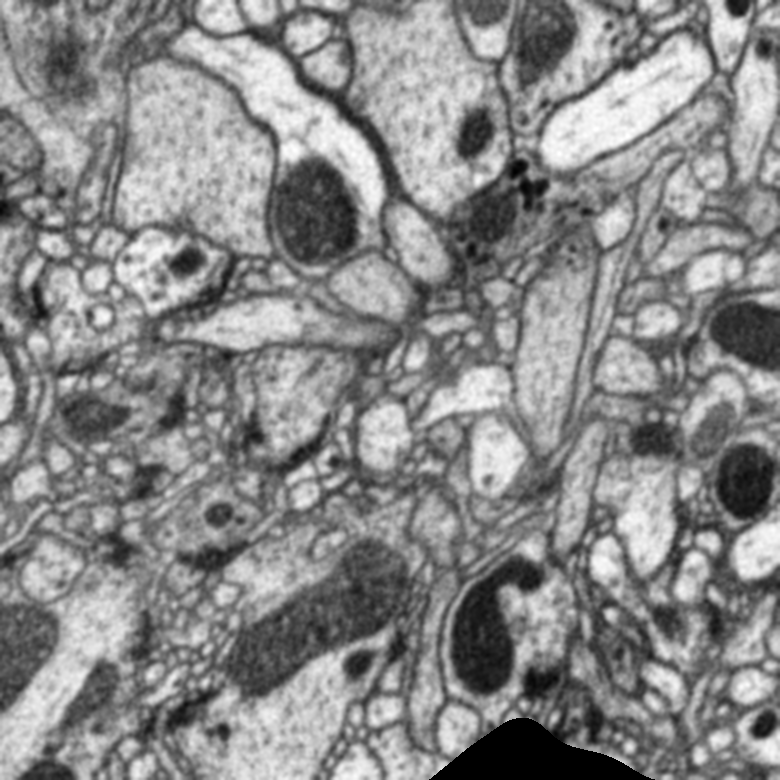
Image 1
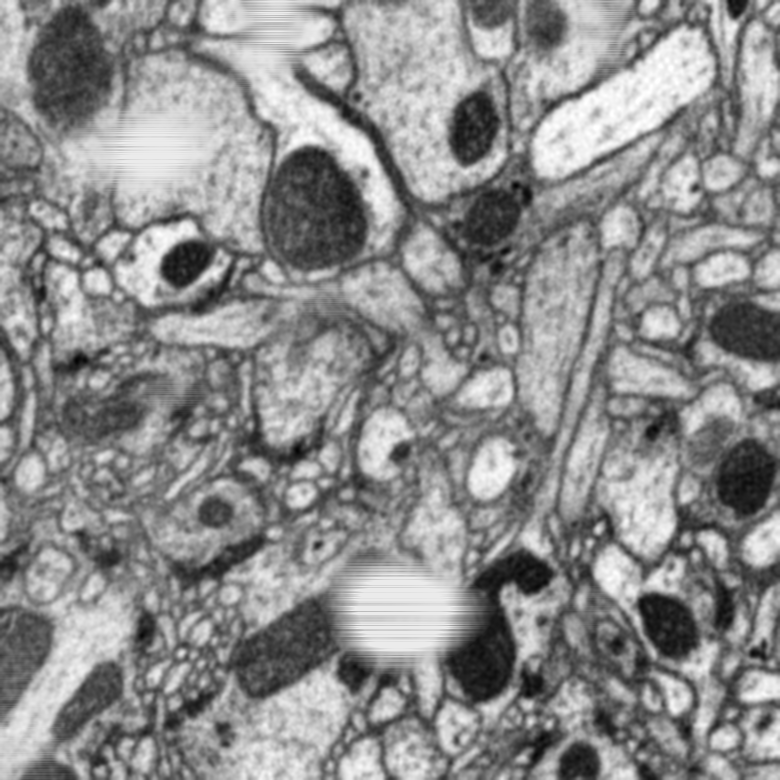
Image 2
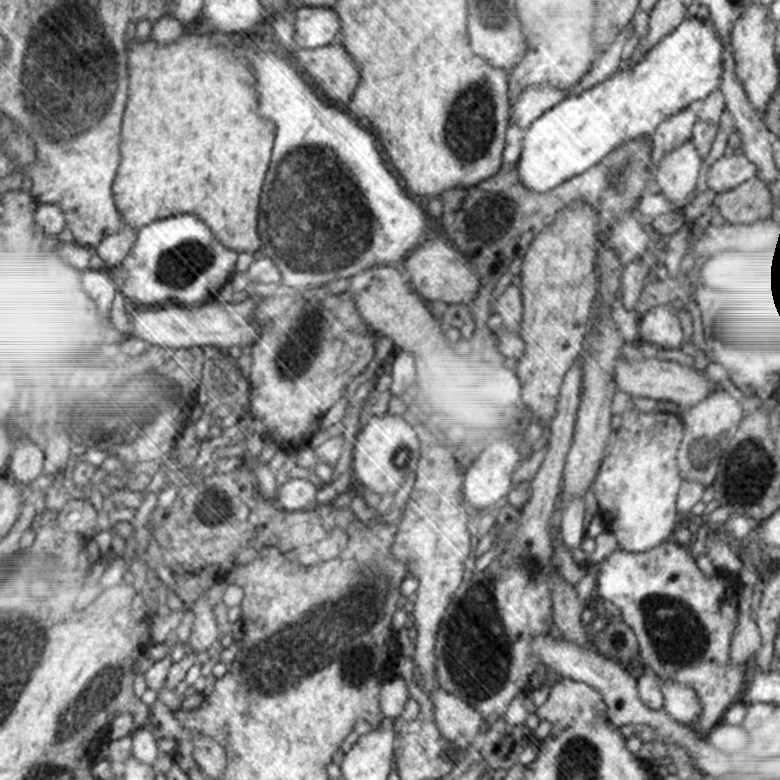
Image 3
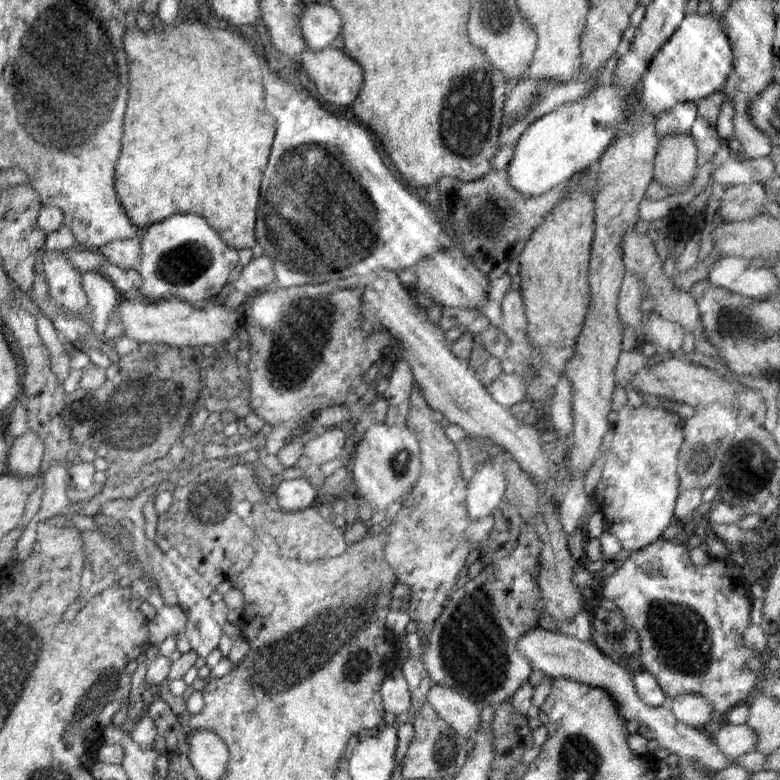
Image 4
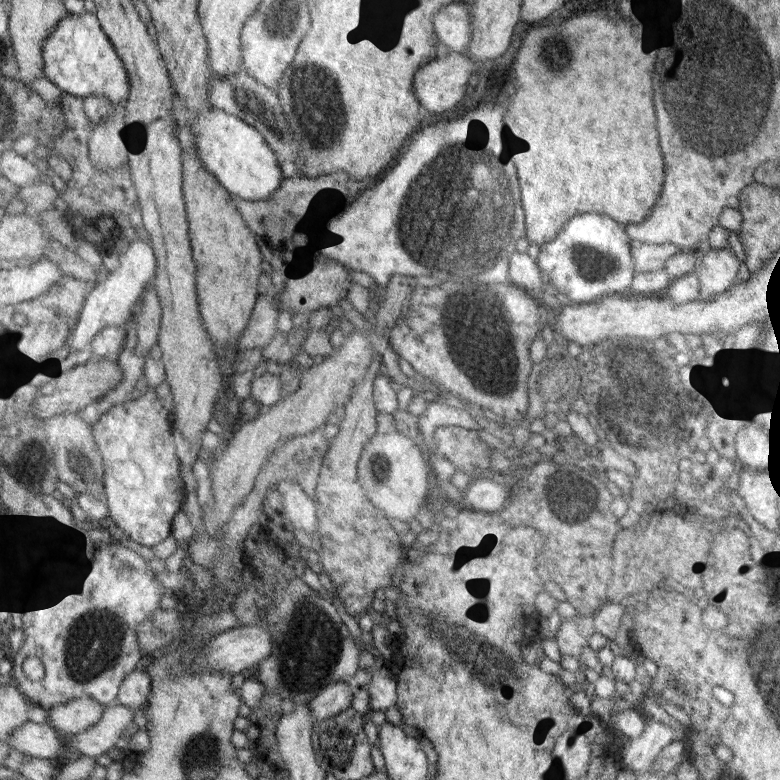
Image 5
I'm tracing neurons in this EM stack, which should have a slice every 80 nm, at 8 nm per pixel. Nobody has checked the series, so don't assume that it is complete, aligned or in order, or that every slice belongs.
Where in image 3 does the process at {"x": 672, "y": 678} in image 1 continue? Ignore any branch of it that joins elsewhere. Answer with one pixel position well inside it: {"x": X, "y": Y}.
{"x": 681, "y": 703}

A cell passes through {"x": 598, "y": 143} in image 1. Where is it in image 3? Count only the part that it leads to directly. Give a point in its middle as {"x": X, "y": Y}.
{"x": 581, "y": 133}

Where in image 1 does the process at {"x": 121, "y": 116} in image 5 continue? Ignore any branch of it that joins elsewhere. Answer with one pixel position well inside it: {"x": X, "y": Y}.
{"x": 682, "y": 194}

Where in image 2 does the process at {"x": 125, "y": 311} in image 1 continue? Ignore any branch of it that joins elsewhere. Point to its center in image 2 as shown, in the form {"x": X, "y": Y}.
{"x": 82, "y": 332}

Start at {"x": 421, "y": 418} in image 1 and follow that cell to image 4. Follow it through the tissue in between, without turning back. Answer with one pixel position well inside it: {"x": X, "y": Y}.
{"x": 509, "y": 390}

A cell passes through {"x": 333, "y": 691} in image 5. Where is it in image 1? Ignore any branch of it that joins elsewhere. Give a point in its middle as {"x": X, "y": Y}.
{"x": 458, "y": 728}

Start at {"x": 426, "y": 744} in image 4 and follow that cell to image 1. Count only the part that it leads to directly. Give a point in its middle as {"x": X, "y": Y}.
{"x": 411, "y": 770}

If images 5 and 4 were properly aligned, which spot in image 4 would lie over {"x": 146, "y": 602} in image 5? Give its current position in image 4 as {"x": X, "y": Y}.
{"x": 633, "y": 602}

